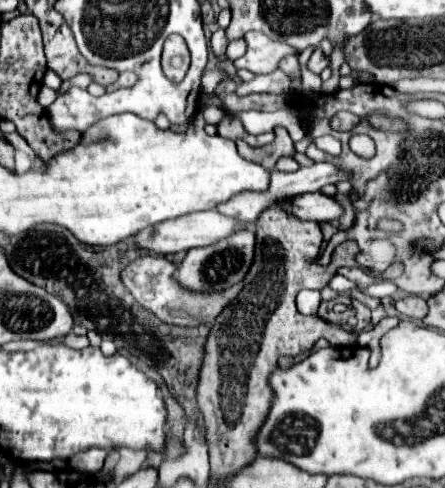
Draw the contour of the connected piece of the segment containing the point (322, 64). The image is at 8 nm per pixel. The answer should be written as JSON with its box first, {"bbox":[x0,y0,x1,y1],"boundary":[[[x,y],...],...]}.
{"bbox":[309,49,329,73],"boundary":[[[315,49],[313,55],[311,55],[311,59],[309,59],[309,69],[313,73],[321,73],[325,67],[329,67],[329,57],[323,55],[321,49]]]}

